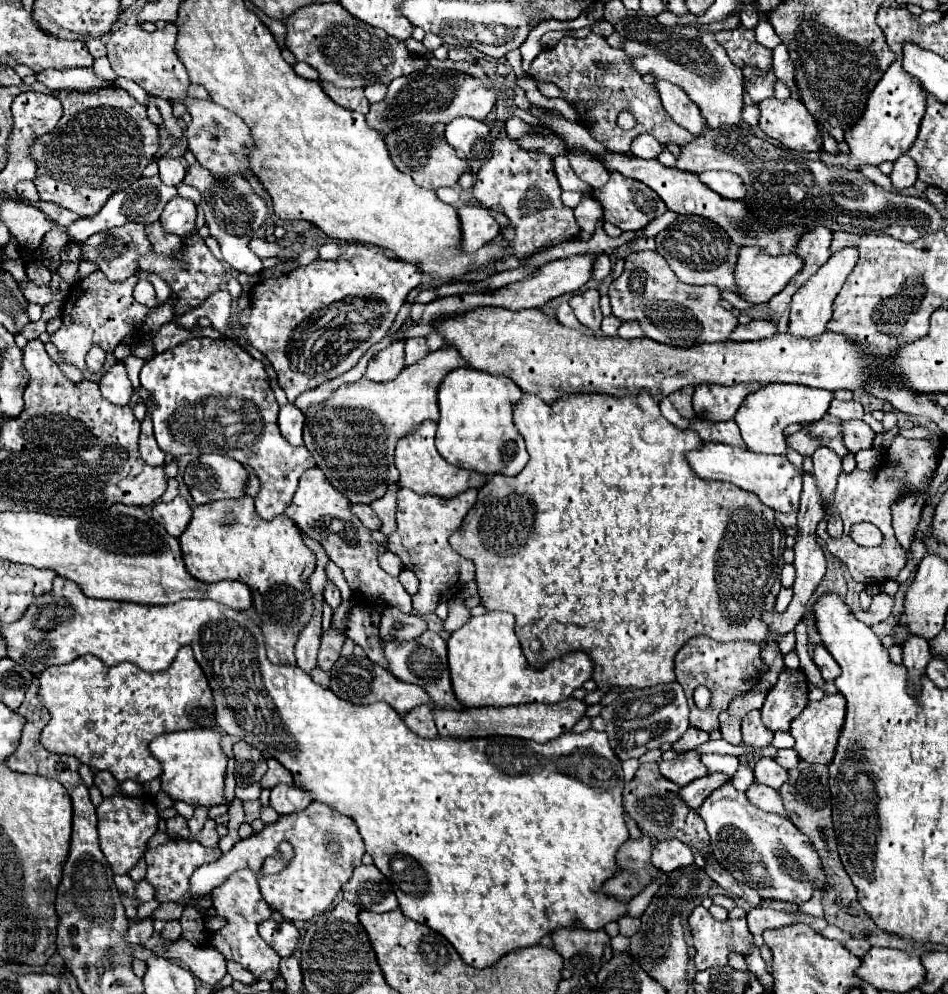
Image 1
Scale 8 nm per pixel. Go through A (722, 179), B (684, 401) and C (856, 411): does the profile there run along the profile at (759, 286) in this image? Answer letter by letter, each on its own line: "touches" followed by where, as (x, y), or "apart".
A: apart
B: apart
C: apart

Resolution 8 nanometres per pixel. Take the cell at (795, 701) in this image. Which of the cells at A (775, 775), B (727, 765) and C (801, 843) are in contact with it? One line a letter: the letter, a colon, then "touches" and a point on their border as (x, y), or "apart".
A: apart
B: apart
C: apart

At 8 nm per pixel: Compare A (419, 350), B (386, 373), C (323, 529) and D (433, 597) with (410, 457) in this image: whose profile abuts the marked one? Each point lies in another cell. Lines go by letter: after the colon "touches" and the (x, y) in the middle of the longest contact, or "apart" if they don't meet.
A: apart
B: apart
C: apart
D: touches (438, 495)

